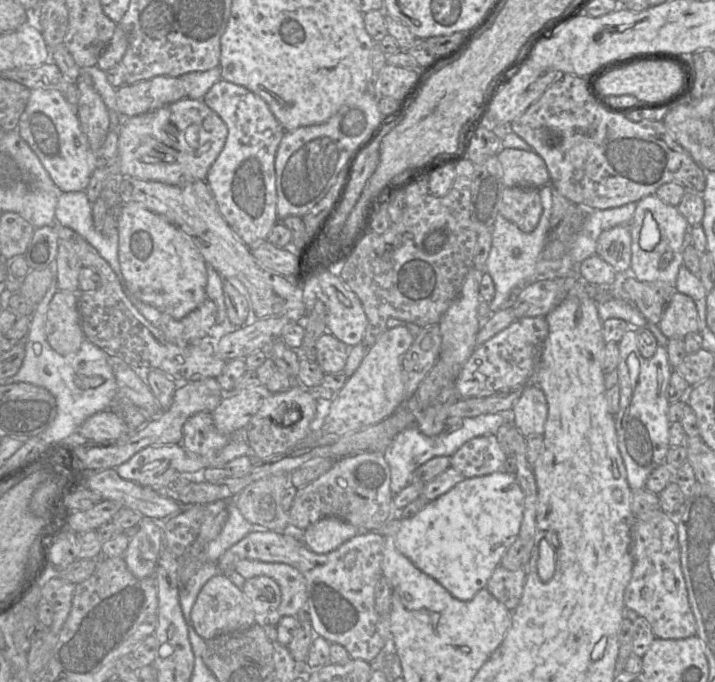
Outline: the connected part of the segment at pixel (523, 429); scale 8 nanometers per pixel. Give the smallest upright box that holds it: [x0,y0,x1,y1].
[511,381,548,438]

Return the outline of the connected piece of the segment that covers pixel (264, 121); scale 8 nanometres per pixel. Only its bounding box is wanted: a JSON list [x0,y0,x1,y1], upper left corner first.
[203,79,285,248]

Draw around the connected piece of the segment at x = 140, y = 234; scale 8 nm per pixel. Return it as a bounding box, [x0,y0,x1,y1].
[117,203,207,320]

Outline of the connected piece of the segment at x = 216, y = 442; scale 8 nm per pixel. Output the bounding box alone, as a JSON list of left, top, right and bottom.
[180,412,230,457]

